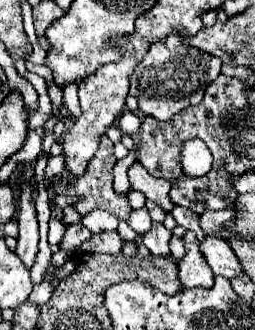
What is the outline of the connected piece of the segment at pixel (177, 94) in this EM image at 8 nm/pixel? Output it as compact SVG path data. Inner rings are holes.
M169 36L165 42L167 44L153 42L145 58L135 66L129 78L129 96L137 98L139 108L147 116L167 122L169 118L173 118L177 112L185 110L187 106L195 106L201 102L207 86L215 82L215 78L219 76L223 62L217 56L203 54L201 50L183 46L181 42L173 44L175 42L173 36Z

